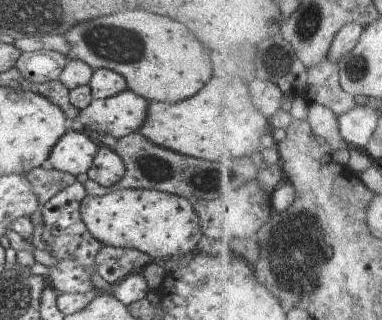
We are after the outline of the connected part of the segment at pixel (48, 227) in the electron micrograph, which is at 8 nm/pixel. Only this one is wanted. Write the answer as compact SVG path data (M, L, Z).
M75 182L42 206L44 225L42 239L51 245L50 253L58 261L56 266L49 267L49 275L45 280L57 293L84 294L93 288L91 275L96 272L95 258L103 244L89 233L85 222L81 219L80 203L85 196L85 185Z

